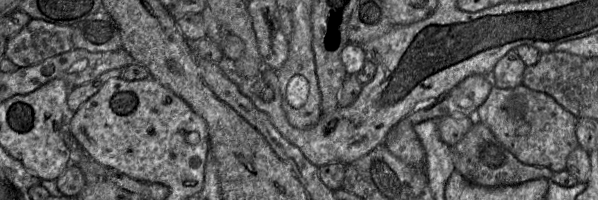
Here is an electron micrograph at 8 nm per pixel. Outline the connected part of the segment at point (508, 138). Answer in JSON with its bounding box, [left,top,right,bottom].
[474,85,580,173]

